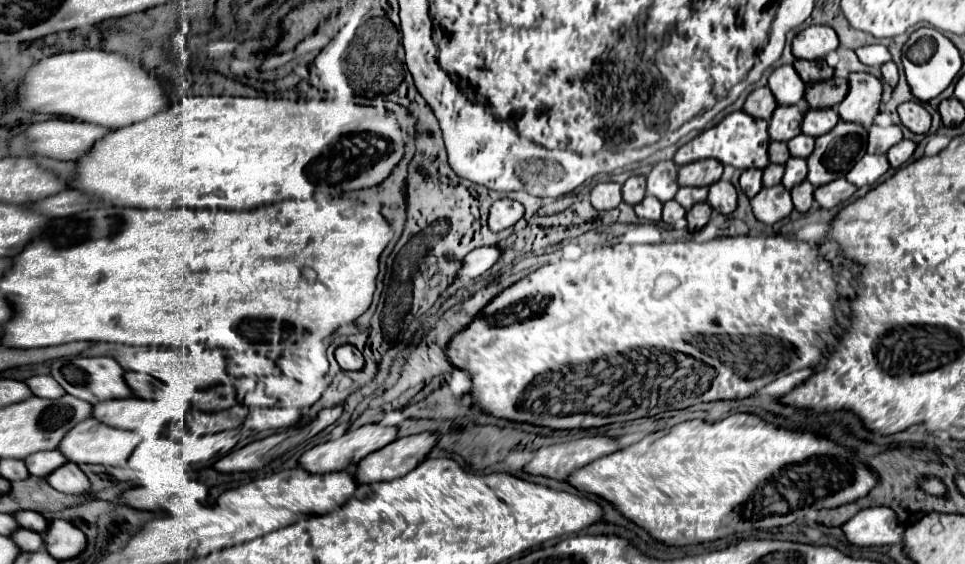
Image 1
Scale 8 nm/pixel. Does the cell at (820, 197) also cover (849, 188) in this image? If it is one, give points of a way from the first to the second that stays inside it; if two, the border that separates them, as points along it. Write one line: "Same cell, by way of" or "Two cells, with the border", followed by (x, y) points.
Same cell, by way of (844, 195)

